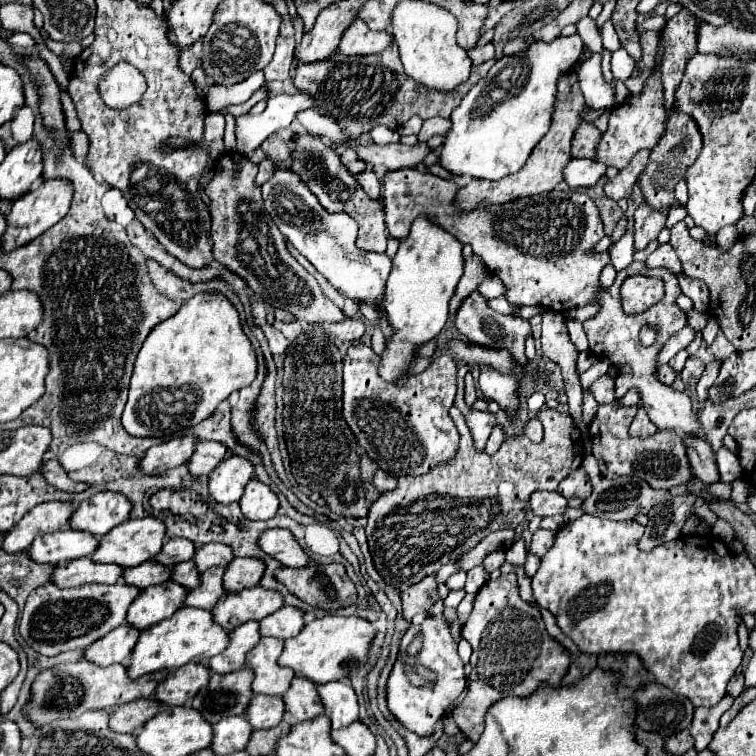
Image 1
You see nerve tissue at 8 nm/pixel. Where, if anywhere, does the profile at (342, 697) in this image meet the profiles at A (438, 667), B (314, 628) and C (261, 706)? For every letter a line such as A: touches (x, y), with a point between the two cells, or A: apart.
A: apart
B: touches (332, 680)
C: apart

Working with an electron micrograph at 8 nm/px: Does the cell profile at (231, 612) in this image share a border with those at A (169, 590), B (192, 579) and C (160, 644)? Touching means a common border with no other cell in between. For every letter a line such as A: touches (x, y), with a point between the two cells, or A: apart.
A: apart
B: apart
C: touches (216, 622)

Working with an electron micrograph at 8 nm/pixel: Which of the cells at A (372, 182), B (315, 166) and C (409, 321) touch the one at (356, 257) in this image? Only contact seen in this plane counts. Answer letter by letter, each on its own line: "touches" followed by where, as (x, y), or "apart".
A: apart
B: touches (334, 212)
C: touches (388, 276)

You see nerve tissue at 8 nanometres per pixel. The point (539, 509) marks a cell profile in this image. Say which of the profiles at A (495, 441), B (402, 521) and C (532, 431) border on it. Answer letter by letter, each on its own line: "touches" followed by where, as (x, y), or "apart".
A: apart
B: touches (539, 490)
C: apart

